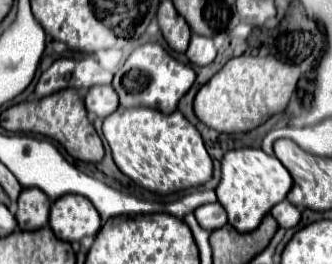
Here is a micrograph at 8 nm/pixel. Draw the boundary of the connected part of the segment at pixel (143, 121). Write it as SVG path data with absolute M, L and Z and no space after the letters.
M118 108L104 120L104 138L110 144L116 166L138 186L174 194L186 188L202 186L212 178L212 158L204 148L200 132L182 116L182 112L162 114L152 108Z

